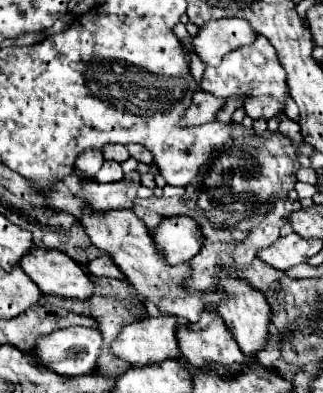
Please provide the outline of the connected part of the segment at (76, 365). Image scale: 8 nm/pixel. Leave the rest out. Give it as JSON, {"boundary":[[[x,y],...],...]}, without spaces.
{"boundary":[[[67,327],[41,337],[35,357],[59,375],[85,375],[97,369],[103,337],[93,327]]]}

